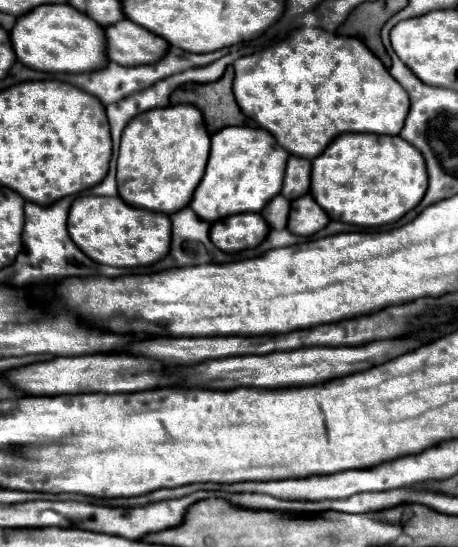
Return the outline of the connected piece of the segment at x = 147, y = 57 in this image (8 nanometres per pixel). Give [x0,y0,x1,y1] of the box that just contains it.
[106,19,168,67]

